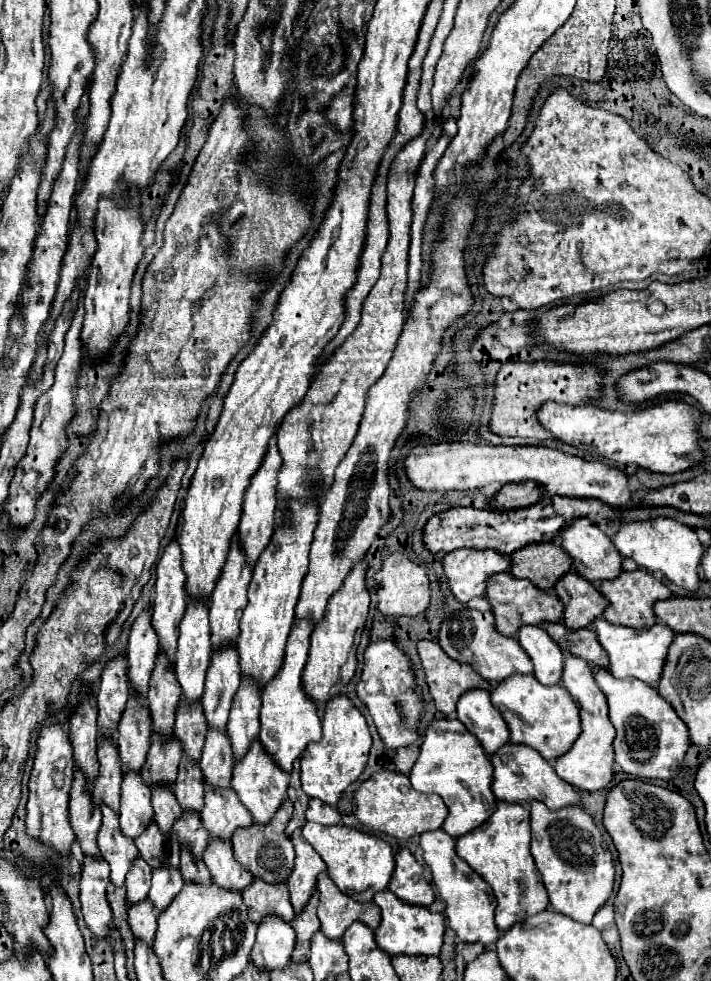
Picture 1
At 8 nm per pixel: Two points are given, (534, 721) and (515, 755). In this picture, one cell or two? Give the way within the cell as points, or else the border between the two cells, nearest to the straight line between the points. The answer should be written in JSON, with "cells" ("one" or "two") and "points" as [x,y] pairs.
{"cells":"two","points":[[509,743],[531,746],[534,750],[537,750],[549,763],[553,763]]}

